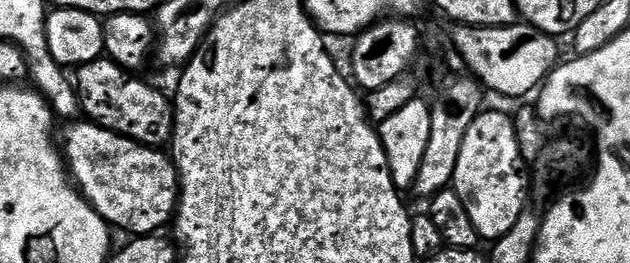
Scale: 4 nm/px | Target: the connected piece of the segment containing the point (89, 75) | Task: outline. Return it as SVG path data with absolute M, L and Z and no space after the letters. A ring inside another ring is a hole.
M107 57L75 68L74 82L80 93L80 110L91 122L108 131L160 149L172 138L172 127L176 123L174 103L169 96L167 99L158 88L151 87L140 77L125 71Z

